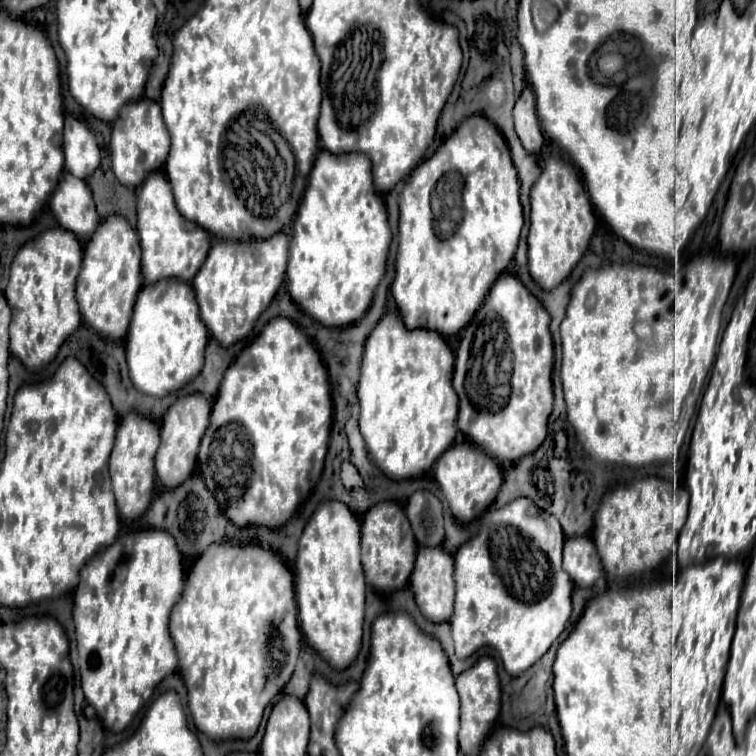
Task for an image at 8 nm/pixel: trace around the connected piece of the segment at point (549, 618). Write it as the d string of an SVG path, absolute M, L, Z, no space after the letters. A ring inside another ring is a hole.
M516 497L504 507L490 507L478 525L478 533L470 537L454 553L454 581L456 581L456 601L454 613L450 617L452 637L456 655L460 659L470 657L480 647L494 647L506 671L516 677L532 667L560 637L566 621L572 613L570 593L574 583L566 577L562 569L562 543L564 533L558 523L548 523L536 505L526 497Z

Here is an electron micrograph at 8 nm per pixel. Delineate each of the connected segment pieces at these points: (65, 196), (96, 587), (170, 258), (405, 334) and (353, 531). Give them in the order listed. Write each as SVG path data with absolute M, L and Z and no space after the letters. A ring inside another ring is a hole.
M66 171L52 191L50 209L60 227L72 231L82 243L88 241L98 227L98 213L88 183L80 177L70 177Z
M134 529L92 557L74 589L74 625L86 701L112 731L130 725L154 687L176 665L168 617L184 587L182 553L164 529Z
M150 173L142 185L136 189L136 215L138 215L138 237L142 245L142 275L144 283L156 283L164 277L178 277L182 281L192 281L200 265L204 263L210 249L210 233L182 221L172 197L170 183L164 173Z
M388 309L378 325L372 329L364 345L362 375L358 385L360 399L360 431L366 441L370 459L394 479L420 477L428 471L434 461L454 443L456 417L458 417L458 395L452 387L454 355L446 341L430 329L406 329L396 309Z
M322 501L298 541L294 565L298 619L306 641L336 669L348 667L362 643L364 569L360 563L360 521L340 501Z

